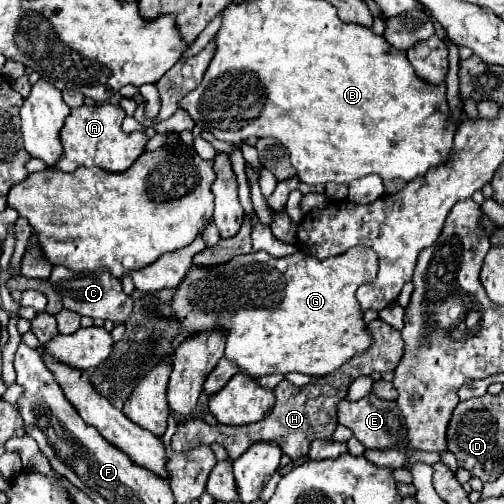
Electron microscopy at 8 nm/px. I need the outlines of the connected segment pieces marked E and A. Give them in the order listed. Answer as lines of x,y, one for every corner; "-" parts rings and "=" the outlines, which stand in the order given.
372,394
358,402
342,400
338,406
338,422
348,426
366,448
376,448
376,450
390,450
392,446
400,446
406,440
406,432
408,432
404,418
400,416
400,410
396,408
396,402
380,400
=
98,104
98,106
80,106
80,108
74,108
70,112
70,116
66,118
62,130
60,130
60,142
64,146
62,150
62,156
58,158
58,162
54,164
54,168
62,170
62,172
74,172
78,166
98,166
102,170
108,170
108,172
124,172
132,166
132,162
144,152
144,144
148,142
148,136
144,132
130,132
126,134
122,130
122,120
124,120
124,110
120,106
114,106
114,104

